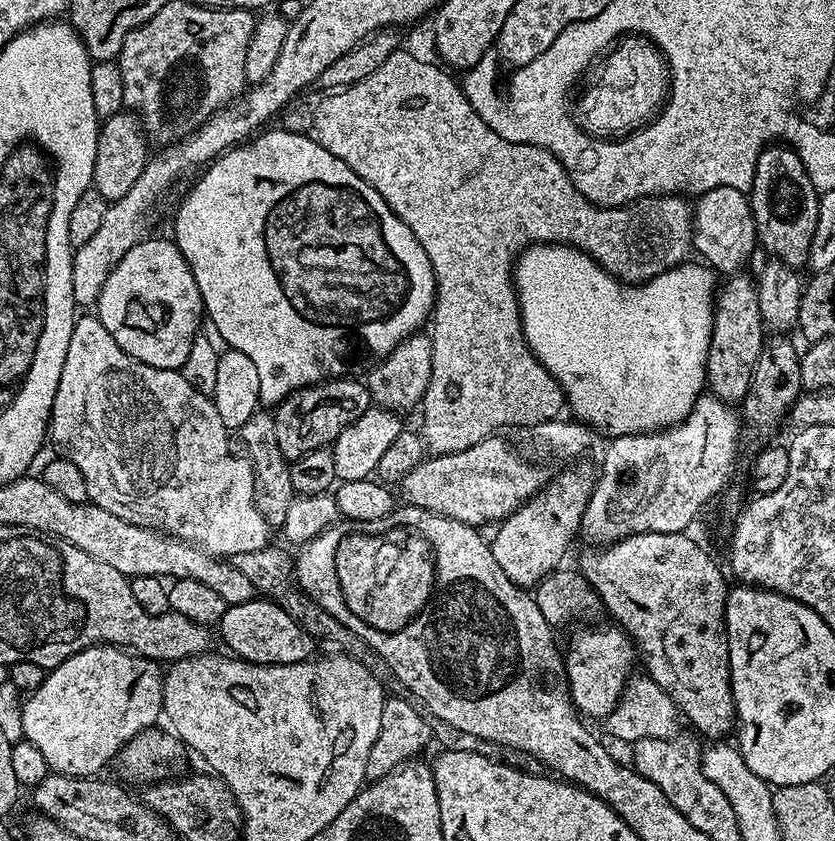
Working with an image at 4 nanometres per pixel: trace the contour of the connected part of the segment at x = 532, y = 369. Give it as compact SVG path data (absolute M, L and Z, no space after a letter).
M398 50L390 54L390 58L386 58L386 62L382 62L382 66L374 70L374 74L362 78L362 82L354 82L349 88L342 88L325 95L328 97L314 108L314 139L326 150L330 150L334 158L342 158L342 162L346 162L346 166L350 166L350 170L354 170L358 178L362 178L367 184L374 186L378 194L382 194L390 210L394 210L394 214L402 218L406 226L410 226L414 238L418 238L422 250L426 250L426 258L430 258L430 266L434 270L436 279L436 303L432 305L430 317L432 369L430 370L430 386L422 401L422 409L424 408L422 435L429 453L445 456L451 452L466 450L482 442L488 436L497 435L504 430L500 428L505 428L505 430L529 428L547 420L557 419L563 413L560 411L565 411L566 401L560 383L549 374L546 366L542 366L542 362L538 362L538 358L530 351L524 337L520 321L520 303L516 297L514 283L516 257L533 244L570 244L574 248L581 248L589 256L593 256L616 279L629 284L643 284L645 280L654 278L689 259L694 248L692 244L693 205L688 203L684 207L684 212L656 212L656 196L643 196L617 208L599 208L598 205L591 204L570 182L562 162L558 162L554 154L538 146L506 142L506 138L494 134L494 130L490 130L490 126L482 122L474 106L470 106L463 87L458 83L457 77L456 80L452 77L455 75L451 71L445 70L439 63L436 65L428 60L419 60L414 53L404 51Z

